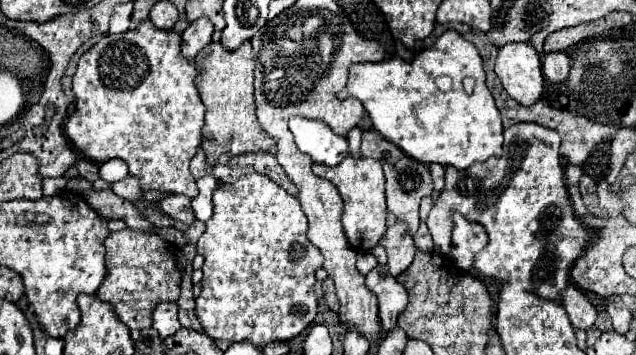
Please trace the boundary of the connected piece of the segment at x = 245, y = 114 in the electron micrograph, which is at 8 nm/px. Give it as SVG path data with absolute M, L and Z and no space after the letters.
M211 41L201 53L195 57L195 67L199 71L195 85L199 87L203 105L207 107L205 111L205 125L203 125L203 151L207 153L207 161L211 165L215 163L227 163L233 155L241 153L251 153L251 151L269 151L275 143L273 137L267 135L267 131L259 125L255 117L255 95L253 95L253 71L255 71L255 59L251 51L251 43L245 41L239 51L225 51L225 47L217 41Z

